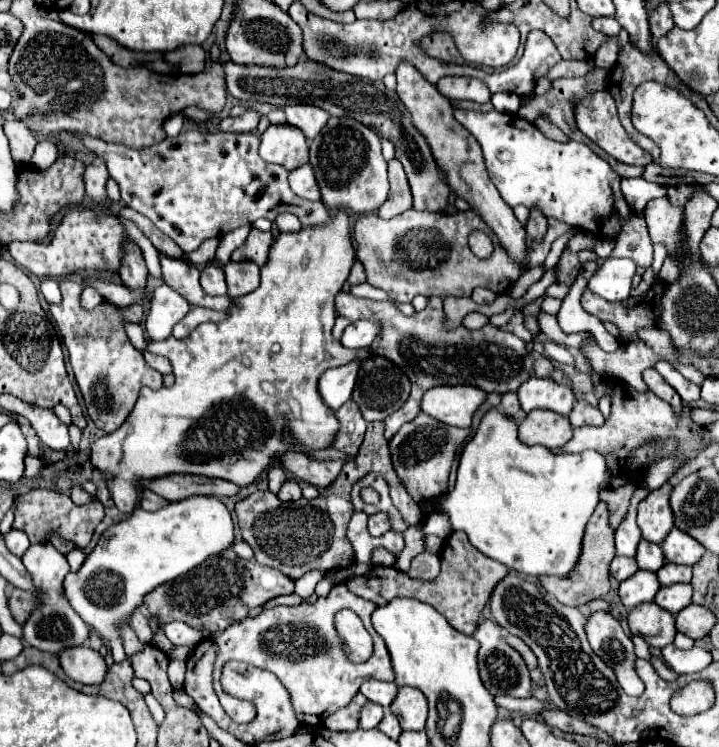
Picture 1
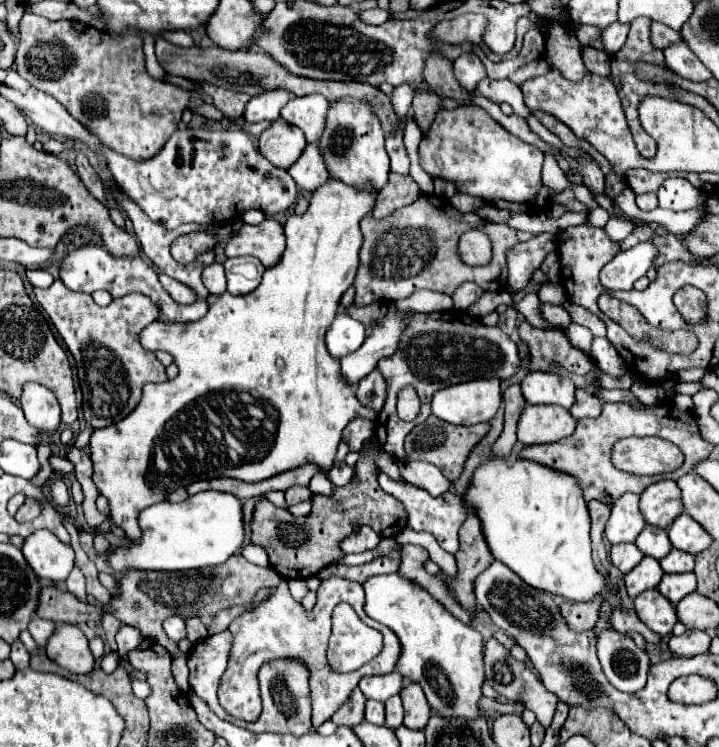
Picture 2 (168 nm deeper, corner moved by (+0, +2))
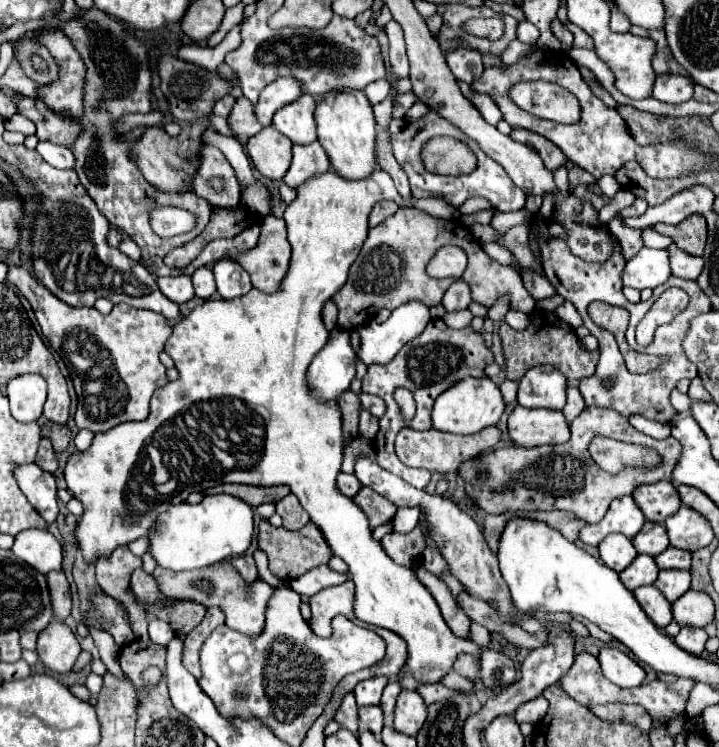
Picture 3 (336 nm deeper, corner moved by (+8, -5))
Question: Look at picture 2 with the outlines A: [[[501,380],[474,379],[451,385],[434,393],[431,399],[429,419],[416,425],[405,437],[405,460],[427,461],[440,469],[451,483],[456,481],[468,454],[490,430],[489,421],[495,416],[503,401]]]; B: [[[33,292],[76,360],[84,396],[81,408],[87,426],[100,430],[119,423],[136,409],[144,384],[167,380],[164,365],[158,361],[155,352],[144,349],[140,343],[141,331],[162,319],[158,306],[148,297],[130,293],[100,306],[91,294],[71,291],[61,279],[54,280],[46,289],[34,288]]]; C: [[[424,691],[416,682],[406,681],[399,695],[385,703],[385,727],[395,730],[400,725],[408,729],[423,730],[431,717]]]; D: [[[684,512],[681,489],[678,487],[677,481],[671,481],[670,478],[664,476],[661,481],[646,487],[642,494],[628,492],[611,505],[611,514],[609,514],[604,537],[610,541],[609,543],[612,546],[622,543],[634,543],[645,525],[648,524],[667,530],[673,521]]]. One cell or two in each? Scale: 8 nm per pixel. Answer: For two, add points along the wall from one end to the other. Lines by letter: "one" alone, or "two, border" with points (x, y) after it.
A: two, border (431, 414), (459, 425), (469, 425), (483, 421), (488, 422)
B: one
C: two, border (399, 695), (403, 712), (403, 724)
D: two, border (639, 494), (638, 510), (646, 524)

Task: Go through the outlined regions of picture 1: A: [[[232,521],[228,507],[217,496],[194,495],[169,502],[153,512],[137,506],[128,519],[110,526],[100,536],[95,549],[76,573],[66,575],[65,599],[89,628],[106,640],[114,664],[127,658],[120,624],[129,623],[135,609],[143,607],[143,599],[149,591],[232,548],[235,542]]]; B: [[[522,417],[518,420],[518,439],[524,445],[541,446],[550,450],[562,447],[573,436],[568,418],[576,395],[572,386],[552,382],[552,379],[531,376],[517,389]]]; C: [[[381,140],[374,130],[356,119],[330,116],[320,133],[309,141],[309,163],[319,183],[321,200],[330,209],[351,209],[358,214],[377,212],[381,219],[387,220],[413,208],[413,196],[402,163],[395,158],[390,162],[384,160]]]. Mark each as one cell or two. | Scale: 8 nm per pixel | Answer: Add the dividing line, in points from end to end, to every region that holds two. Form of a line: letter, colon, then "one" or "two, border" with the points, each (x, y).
A: one
B: two, border (522, 414), (540, 408), (549, 409), (567, 417)
C: two, border (387, 162), (388, 193), (377, 211)

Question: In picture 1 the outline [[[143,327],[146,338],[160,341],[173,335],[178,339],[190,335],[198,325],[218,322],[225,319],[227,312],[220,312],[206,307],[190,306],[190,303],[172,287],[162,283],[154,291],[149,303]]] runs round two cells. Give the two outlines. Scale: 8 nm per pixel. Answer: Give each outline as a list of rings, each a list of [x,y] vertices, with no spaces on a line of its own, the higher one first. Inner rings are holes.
[[[162,283],[154,291],[149,304],[150,309],[145,314],[142,325],[146,338],[154,341],[166,339],[166,336],[171,335],[174,325],[181,321],[191,309],[186,298],[166,283]]]
[[[191,306],[188,314],[185,315],[181,321],[174,325],[172,334],[178,339],[183,339],[183,337],[190,335],[198,325],[207,322],[218,322],[225,319],[227,312],[220,312],[213,309],[207,309],[206,307]]]

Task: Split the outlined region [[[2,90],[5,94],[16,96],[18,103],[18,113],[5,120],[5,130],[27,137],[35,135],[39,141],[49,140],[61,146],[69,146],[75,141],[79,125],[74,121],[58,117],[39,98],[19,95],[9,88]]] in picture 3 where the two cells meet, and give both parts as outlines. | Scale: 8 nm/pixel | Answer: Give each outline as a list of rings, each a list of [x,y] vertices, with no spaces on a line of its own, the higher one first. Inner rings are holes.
[[[9,88],[2,90],[5,94],[16,96],[18,113],[33,121],[37,128],[35,136],[39,141],[49,140],[61,146],[69,146],[75,141],[79,125],[74,121],[58,117],[54,110],[49,109],[39,98],[19,95]]]
[[[14,114],[7,121],[5,120],[5,130],[10,130],[11,132],[18,132],[24,136],[34,136],[37,132],[36,125],[28,117],[22,114]]]

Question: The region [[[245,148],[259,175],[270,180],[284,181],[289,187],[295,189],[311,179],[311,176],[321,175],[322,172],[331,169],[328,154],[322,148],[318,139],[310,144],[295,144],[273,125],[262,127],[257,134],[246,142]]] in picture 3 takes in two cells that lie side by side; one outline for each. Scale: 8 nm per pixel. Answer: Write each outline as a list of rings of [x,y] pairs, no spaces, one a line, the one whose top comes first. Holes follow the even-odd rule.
[[[265,126],[245,144],[247,155],[259,175],[283,181],[292,160],[293,143],[275,126]]]
[[[318,139],[310,144],[295,144],[292,147],[292,160],[283,181],[291,188],[299,188],[311,176],[321,175],[331,169],[331,162]]]

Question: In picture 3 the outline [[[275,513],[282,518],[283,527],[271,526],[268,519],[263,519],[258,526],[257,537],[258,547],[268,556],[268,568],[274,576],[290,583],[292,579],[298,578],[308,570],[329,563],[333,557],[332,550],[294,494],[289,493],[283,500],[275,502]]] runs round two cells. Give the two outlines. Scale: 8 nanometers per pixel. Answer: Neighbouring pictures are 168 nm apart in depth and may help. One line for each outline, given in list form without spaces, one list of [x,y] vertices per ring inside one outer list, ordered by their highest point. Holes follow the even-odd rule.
[[[289,493],[283,500],[275,502],[275,513],[282,518],[283,527],[290,531],[301,530],[311,522],[309,514],[292,493]]]
[[[263,519],[258,526],[258,547],[268,556],[270,572],[285,583],[305,574],[308,570],[318,566],[327,565],[333,557],[320,529],[312,523],[306,524],[298,531],[290,531],[284,527],[271,526],[268,519]]]

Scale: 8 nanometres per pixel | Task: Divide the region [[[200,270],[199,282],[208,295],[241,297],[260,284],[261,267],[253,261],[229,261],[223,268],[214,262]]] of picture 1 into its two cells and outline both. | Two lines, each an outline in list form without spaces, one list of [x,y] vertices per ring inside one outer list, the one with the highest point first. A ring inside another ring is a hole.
[[[229,261],[223,270],[227,284],[227,296],[230,298],[252,293],[260,284],[261,267],[253,261]]]
[[[215,262],[201,268],[199,282],[208,295],[227,296],[227,284],[225,281],[225,273],[223,268],[219,267]]]

